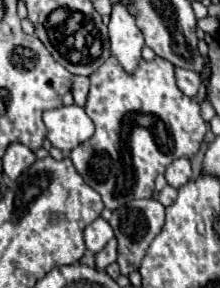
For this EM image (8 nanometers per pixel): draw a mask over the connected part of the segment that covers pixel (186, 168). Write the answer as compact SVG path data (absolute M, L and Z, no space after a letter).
M187 157L175 159L175 161L167 167L165 177L167 177L167 183L169 183L171 187L175 187L175 189L179 189L181 185L185 185L185 183L189 181L189 177L191 177L191 163L189 163L189 159L187 159Z

